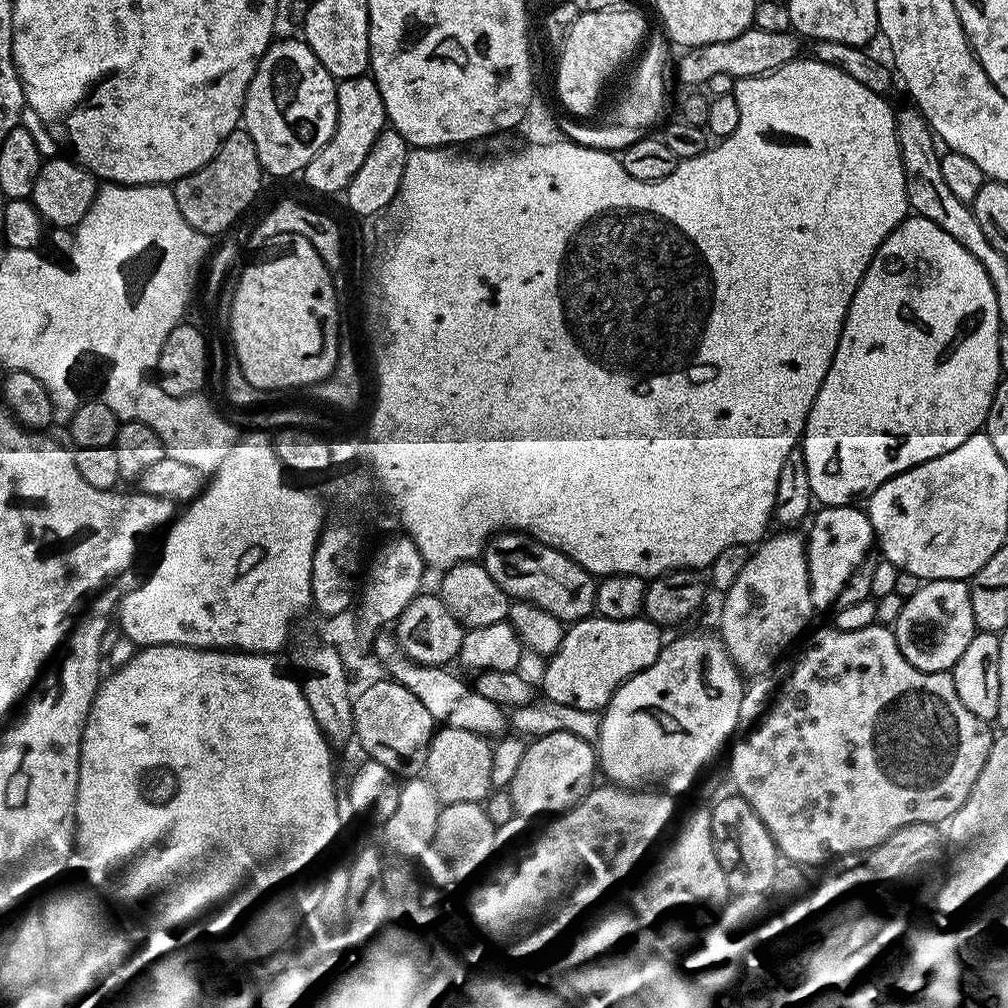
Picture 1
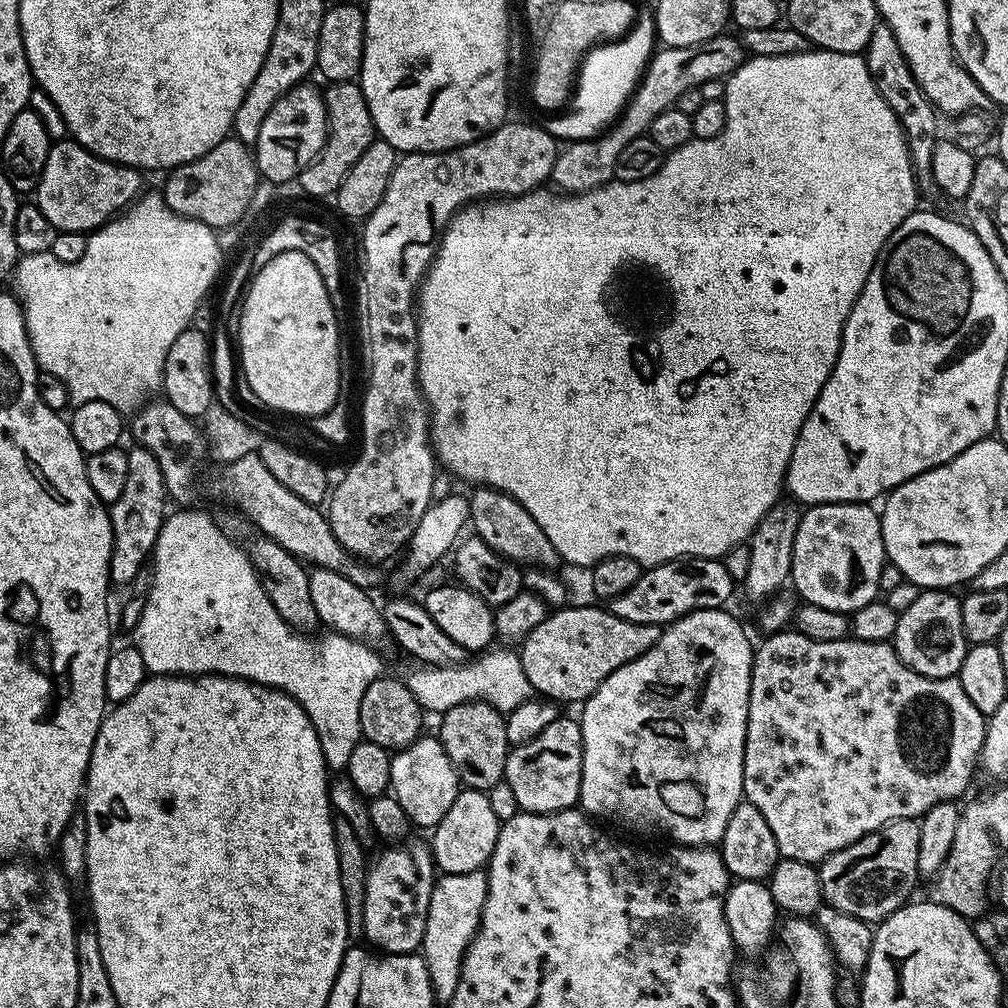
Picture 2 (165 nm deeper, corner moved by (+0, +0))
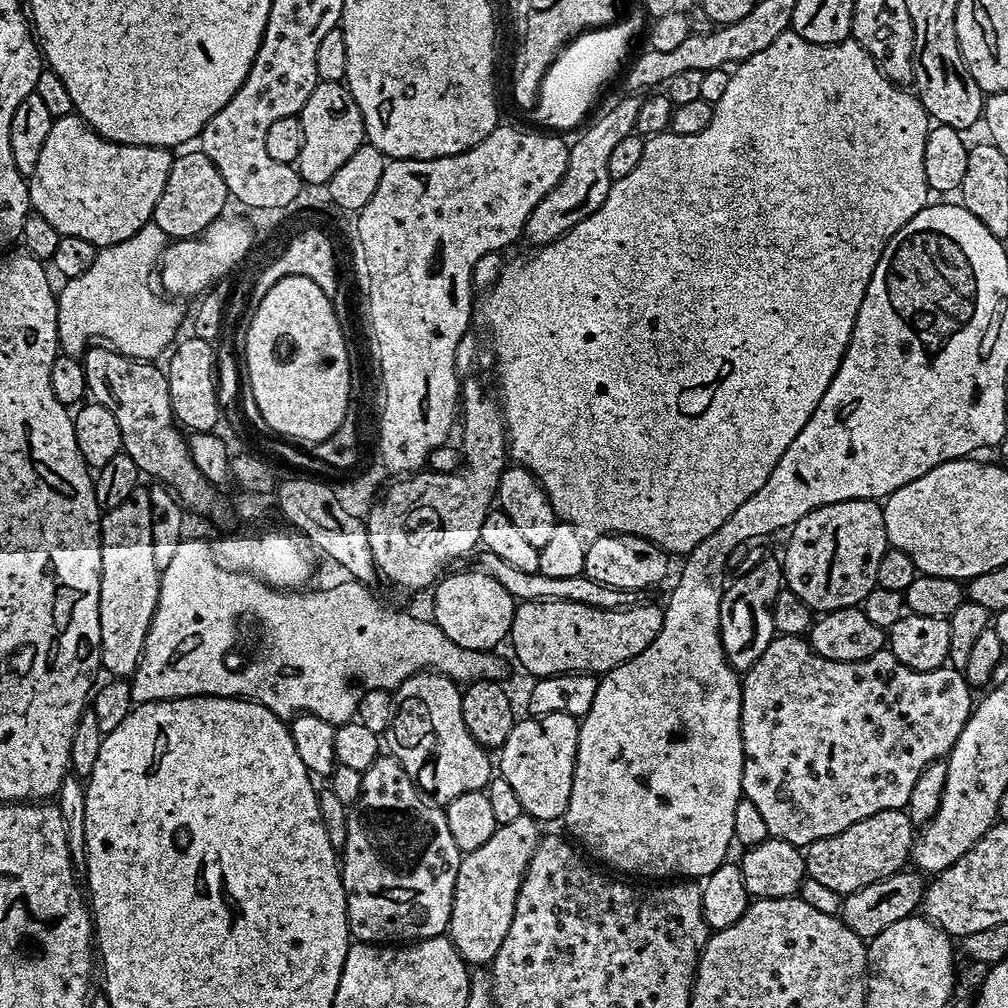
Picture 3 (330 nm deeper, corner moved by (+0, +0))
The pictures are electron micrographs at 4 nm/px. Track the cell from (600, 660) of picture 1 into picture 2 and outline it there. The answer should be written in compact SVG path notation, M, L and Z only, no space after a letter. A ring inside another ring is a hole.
M564 606L548 614L518 648L522 670L526 670L526 678L530 678L533 693L553 702L587 700L614 670L650 651L662 631L658 625L623 621L603 607L572 607Z

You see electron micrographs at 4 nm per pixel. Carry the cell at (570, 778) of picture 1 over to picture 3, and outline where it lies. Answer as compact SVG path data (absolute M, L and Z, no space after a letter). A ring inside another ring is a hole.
M564 712L517 719L506 742L498 749L498 772L510 782L525 813L537 822L559 821L570 802L576 769L576 747L580 745L577 717Z

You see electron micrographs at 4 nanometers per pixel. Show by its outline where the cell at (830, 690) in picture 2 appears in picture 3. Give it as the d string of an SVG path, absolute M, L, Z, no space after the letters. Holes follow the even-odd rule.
M777 634L772 637L770 646L762 650L762 658L758 658L758 662L754 662L754 666L750 666L742 676L740 729L744 747L744 769L740 787L743 799L758 806L758 811L762 813L762 819L766 822L769 837L785 840L803 850L822 838L830 838L854 826L854 822L862 822L862 818L870 818L870 814L904 808L910 798L910 790L914 790L914 782L918 782L918 774L922 774L922 770L926 770L930 762L947 757L954 742L958 742L958 734L962 734L973 707L974 692L964 679L961 669L945 666L929 672L915 672L910 666L898 662L898 658L894 658L891 650L874 654L862 662L834 662L830 658L819 656L807 639Z

